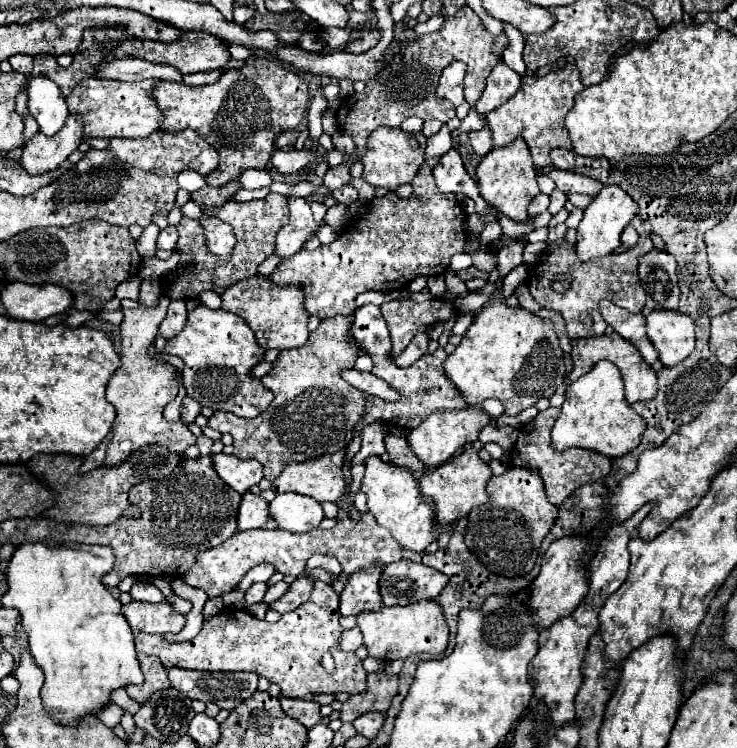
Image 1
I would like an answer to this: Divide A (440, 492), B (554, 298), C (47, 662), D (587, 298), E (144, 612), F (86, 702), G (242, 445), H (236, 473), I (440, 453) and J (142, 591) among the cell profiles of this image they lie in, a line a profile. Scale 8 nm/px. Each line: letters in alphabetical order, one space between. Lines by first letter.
A
B D
C F
E
G
H
I
J

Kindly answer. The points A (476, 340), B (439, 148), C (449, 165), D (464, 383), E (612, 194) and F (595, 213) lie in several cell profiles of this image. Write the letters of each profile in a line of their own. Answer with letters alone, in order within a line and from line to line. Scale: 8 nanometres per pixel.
A D
B
C
E F

